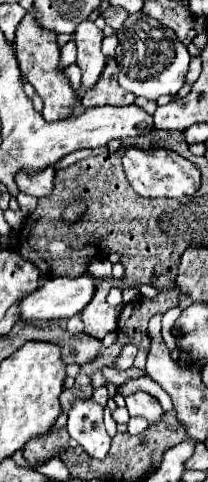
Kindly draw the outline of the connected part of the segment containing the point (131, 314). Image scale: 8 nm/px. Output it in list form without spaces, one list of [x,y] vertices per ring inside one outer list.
[[[163,290],[159,292],[155,298],[143,298],[137,296],[133,302],[127,302],[119,314],[117,320],[117,342],[111,346],[115,348],[115,354],[105,354],[105,350],[101,350],[97,354],[97,370],[101,366],[111,366],[113,360],[119,356],[121,348],[125,344],[135,344],[139,350],[147,350],[149,352],[149,344],[151,338],[147,334],[147,326],[151,316],[155,314],[165,314],[169,308],[173,308],[175,304],[179,304],[179,292],[177,290]]]

